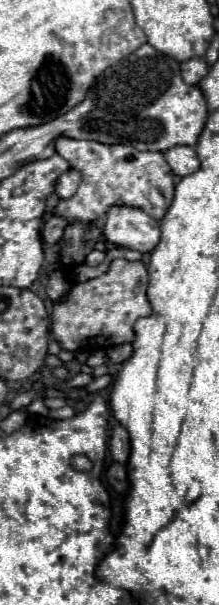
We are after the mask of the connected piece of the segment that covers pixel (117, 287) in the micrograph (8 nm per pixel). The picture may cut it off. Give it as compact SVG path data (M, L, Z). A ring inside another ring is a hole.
M113 259L109 269L101 277L71 285L63 299L53 305L51 331L55 339L63 349L73 353L81 349L101 349L105 345L133 343L135 321L139 317L151 315L153 311L145 293L147 283L149 275L143 261Z

